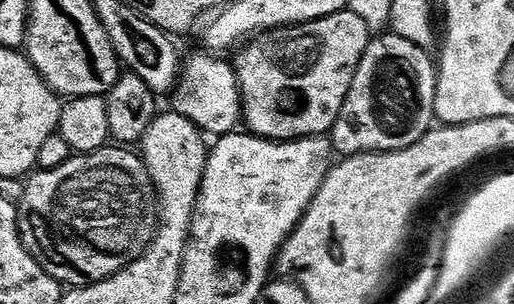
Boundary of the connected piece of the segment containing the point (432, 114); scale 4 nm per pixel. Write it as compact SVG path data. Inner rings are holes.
M388 33L388 34L385 34L385 35L384 35L384 36L383 36L383 38L384 38L384 37L385 37L385 39L384 39L384 47L385 47L385 49L386 49L386 50L388 50L388 51L392 51L392 55L393 55L393 57L394 57L394 58L396 58L396 59L404 59L404 63L400 63L400 64L398 64L398 65L397 65L397 67L392 67L392 68L388 68L388 67L384 67L384 68L382 68L382 69L381 69L381 71L380 71L380 63L379 63L379 61L378 61L378 60L376 60L376 59L372 59L372 58L369 58L369 59L368 59L368 60L367 60L367 61L364 61L364 62L361 62L361 64L360 64L360 66L359 66L359 67L357 67L357 69L356 69L356 79L355 79L355 81L354 81L354 82L352 82L352 88L351 88L351 89L350 89L350 93L349 93L349 94L348 94L348 96L347 96L347 97L346 97L346 101L345 101L345 102L344 102L344 104L343 104L343 105L342 105L342 109L341 109L341 110L340 110L340 112L339 112L339 113L338 113L338 117L337 117L337 118L336 118L336 123L335 123L335 124L334 124L334 126L333 126L333 127L332 127L332 130L331 130L331 132L330 132L330 143L331 143L331 146L332 146L332 147L333 147L333 148L335 148L335 150L336 150L336 147L337 147L337 149L338 149L338 150L340 150L340 151L341 151L341 152L340 152L340 153L339 153L339 154L340 154L340 155L341 155L341 156L344 156L344 157L347 157L347 156L349 156L349 155L362 155L362 154L365 154L365 153L375 153L375 152L377 152L377 151L401 151L401 150L402 150L402 149L406 149L406 148L407 148L407 147L409 147L409 146L410 146L410 145L414 145L414 144L415 144L415 143L417 143L417 141L419 141L419 140L420 140L420 138L421 138L421 137L423 137L423 135L427 135L427 134L428 134L428 132L429 132L429 131L431 131L431 130L433 130L433 127L434 127L434 120L435 120L435 119L436 119L436 110L435 110L435 109L434 109L434 97L435 97L435 96L436 96L436 72L437 72L437 70L438 70L438 67L437 67L437 64L436 64L436 63L435 63L435 62L434 62L434 59L433 59L433 56L432 56L432 55L431 55L431 54L429 54L429 52L428 52L428 51L427 51L427 50L424 50L424 49L422 49L422 48L420 48L420 47L416 47L416 46L415 46L415 45L414 45L414 44L412 44L412 43L408 43L408 42L407 42L407 41L406 41L406 40L404 40L404 39L403 39L403 38L402 38L402 37L400 37L400 36L398 36L398 35L395 35L395 34L393 34L393 33ZM403 75L404 75L404 79L405 79L405 81L406 81L406 82L408 82L408 88L406 88L406 89L405 89L405 91L404 91L404 92L402 92L402 93L401 93L401 95L400 95L400 91L399 91L399 89L398 89L398 88L396 88L396 86L398 86L398 85L399 85L399 83L400 83L400 78L402 78L402 77L403 77Z

